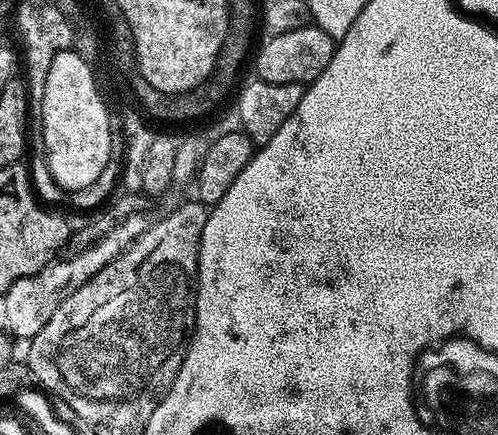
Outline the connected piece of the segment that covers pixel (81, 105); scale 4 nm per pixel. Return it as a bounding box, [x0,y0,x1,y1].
[41,48,115,191]

